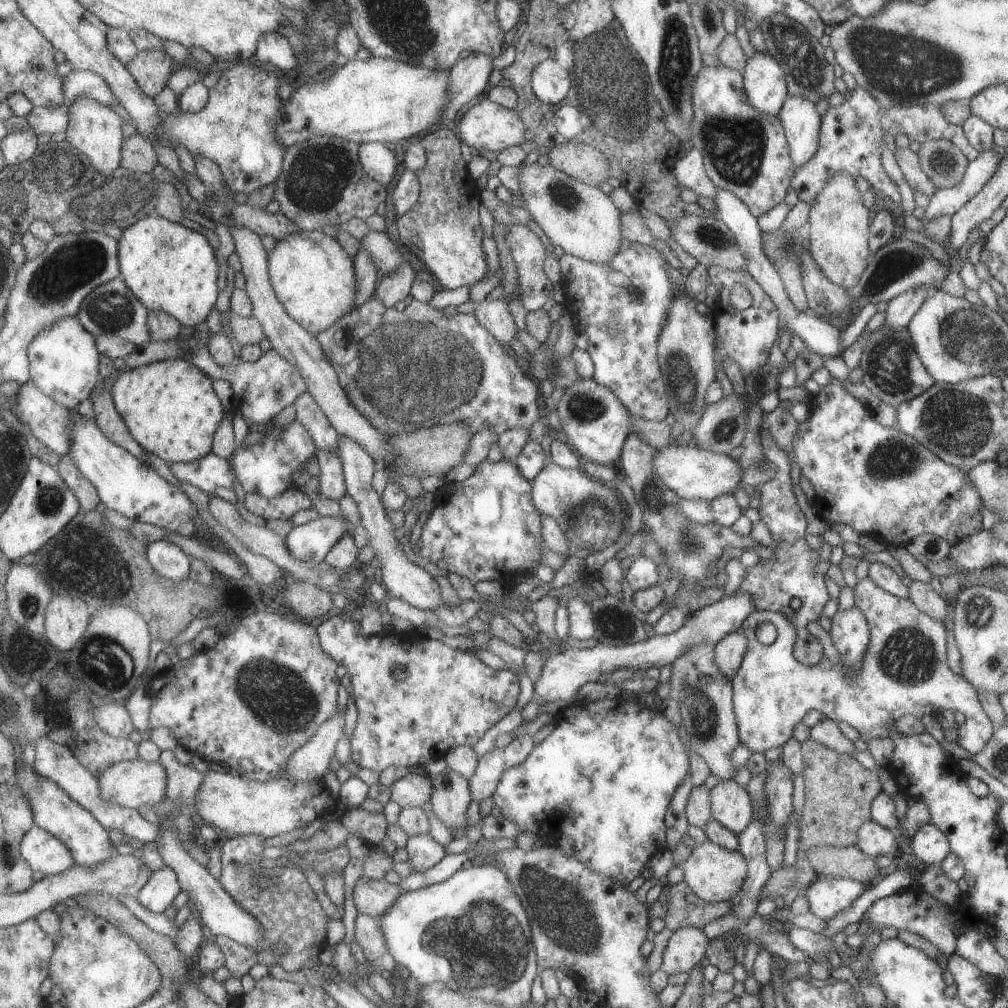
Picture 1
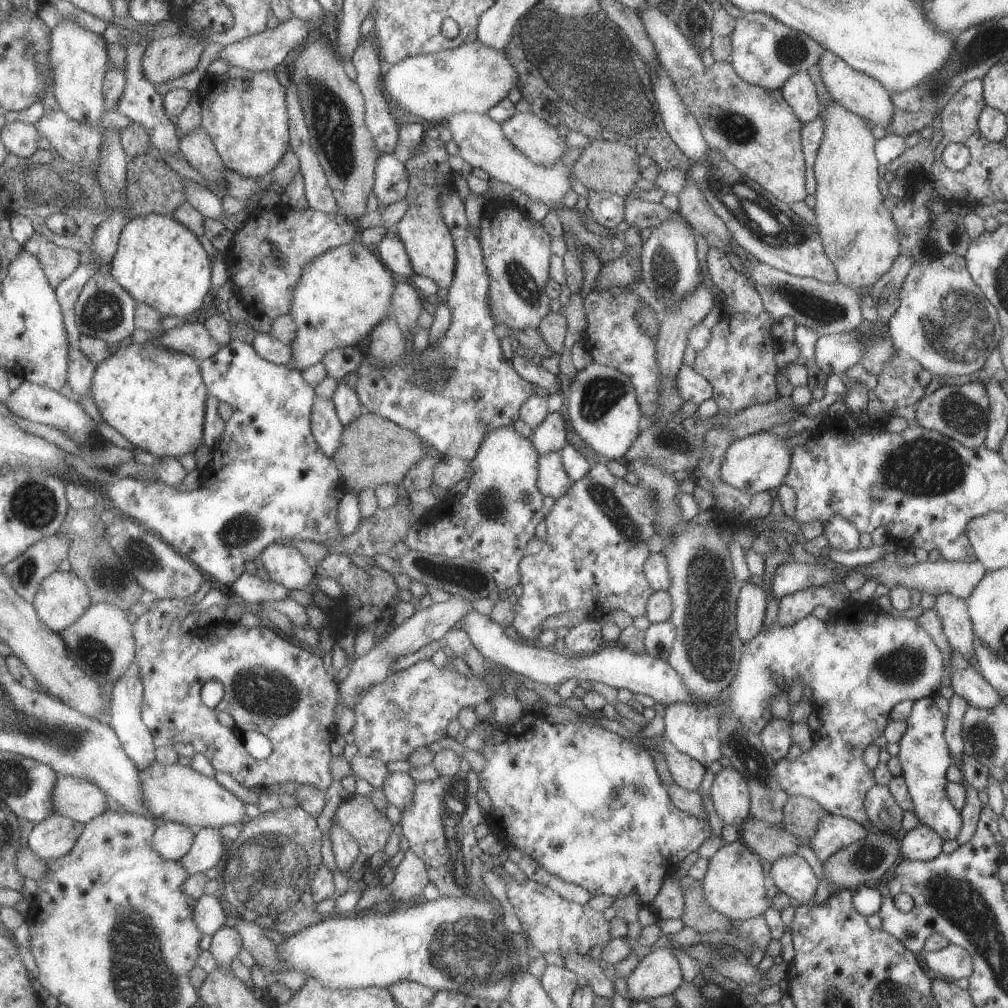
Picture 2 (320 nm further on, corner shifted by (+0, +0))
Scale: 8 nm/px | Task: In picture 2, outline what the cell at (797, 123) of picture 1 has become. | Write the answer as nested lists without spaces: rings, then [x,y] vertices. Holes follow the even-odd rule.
[[[807,71],[791,75],[780,86],[780,89],[782,90],[783,100],[802,124],[820,116],[822,113],[815,86],[809,75],[807,75]]]

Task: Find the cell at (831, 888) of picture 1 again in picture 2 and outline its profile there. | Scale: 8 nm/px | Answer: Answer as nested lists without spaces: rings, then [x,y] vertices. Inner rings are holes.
[[[797,853],[780,856],[777,860],[774,860],[770,864],[769,876],[777,890],[780,890],[783,895],[787,895],[794,904],[811,902],[818,884],[809,864]]]

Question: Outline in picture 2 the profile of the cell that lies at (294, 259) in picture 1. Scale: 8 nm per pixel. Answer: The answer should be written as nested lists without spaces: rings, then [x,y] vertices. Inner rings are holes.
[[[353,241],[348,245],[341,245],[315,259],[308,266],[303,280],[295,293],[291,314],[297,323],[298,335],[290,345],[294,350],[292,365],[300,371],[321,363],[328,352],[345,347],[361,347],[367,344],[374,330],[394,314],[394,292],[396,291],[398,276],[386,265],[382,258],[375,256],[363,242]]]

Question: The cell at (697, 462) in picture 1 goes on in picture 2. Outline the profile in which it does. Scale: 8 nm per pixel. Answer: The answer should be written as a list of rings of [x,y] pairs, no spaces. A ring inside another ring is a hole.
[[[757,431],[753,434],[735,439],[724,454],[720,477],[733,488],[744,493],[755,494],[778,488],[790,469],[792,451],[787,448],[785,439],[769,431]]]

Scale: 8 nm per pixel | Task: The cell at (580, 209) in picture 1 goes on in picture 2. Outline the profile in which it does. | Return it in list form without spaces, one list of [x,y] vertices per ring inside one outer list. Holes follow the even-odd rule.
[[[455,113],[445,117],[442,126],[451,132],[454,142],[459,148],[459,155],[473,168],[481,168],[490,178],[507,182],[515,187],[516,192],[523,192],[529,200],[538,201],[548,208],[561,205],[561,200],[570,188],[571,168],[566,165],[545,167],[533,162],[521,149],[507,138],[502,124],[496,121],[489,113]]]

